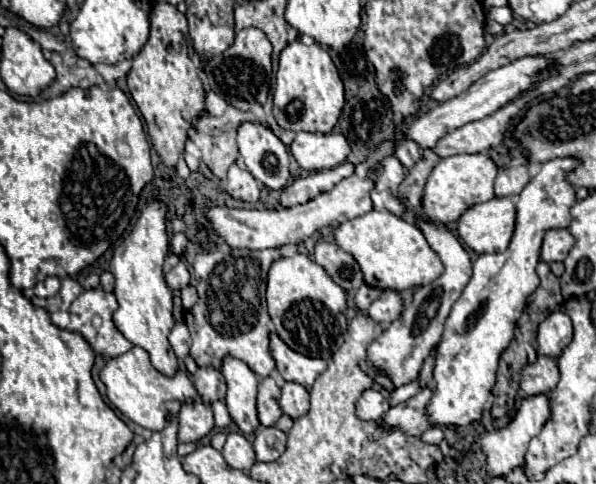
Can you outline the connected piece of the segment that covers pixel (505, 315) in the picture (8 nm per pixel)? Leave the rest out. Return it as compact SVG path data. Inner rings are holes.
M566 156L566 158L554 158L550 162L544 162L542 170L524 186L524 190L518 194L516 200L516 232L512 236L510 246L506 252L494 252L494 254L480 254L474 262L474 274L466 288L462 290L462 296L452 306L452 312L446 320L446 328L442 334L442 340L438 344L436 352L436 366L434 366L434 382L436 392L428 406L428 416L436 426L468 426L474 420L480 420L482 406L488 400L490 390L496 384L496 370L498 370L498 358L508 348L508 344L514 340L514 328L518 318L522 316L528 298L538 288L540 280L536 274L536 264L540 260L540 246L544 240L544 234L550 228L568 228L570 224L570 208L576 204L576 190L566 180L568 172L580 166L578 158Z

